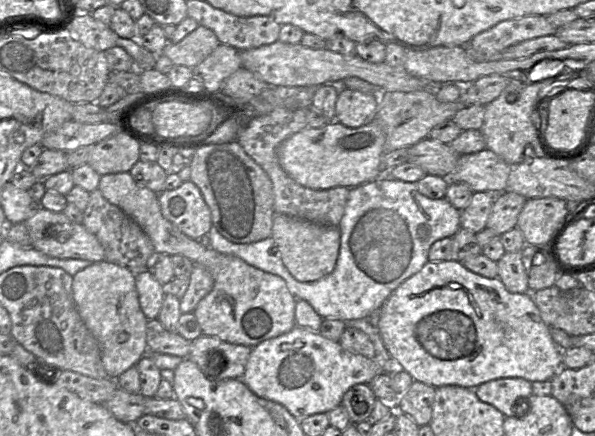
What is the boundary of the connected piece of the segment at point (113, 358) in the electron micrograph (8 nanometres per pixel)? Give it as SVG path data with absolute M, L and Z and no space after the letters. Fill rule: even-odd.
M100 261L93 262L73 277L72 291L76 309L98 341L102 364L109 376L117 382L118 376L135 366L148 353L145 317L135 283L135 273L126 267Z

